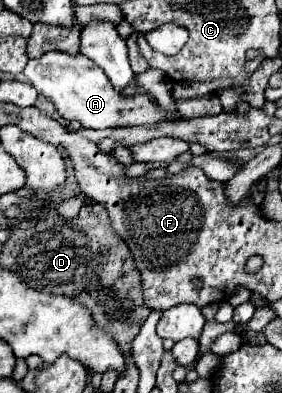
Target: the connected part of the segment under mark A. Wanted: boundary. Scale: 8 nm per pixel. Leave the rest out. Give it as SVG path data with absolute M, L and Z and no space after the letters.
M59 50L45 52L45 56L29 60L23 74L33 84L33 88L37 88L39 94L55 102L55 108L61 118L69 122L79 120L83 128L103 130L103 128L115 128L115 126L153 126L163 120L181 118L179 114L175 116L167 114L163 108L155 104L155 100L151 100L145 94L127 98L115 92L105 72L91 58L81 56L81 52L77 52L77 56L71 56L69 52L59 52Z

